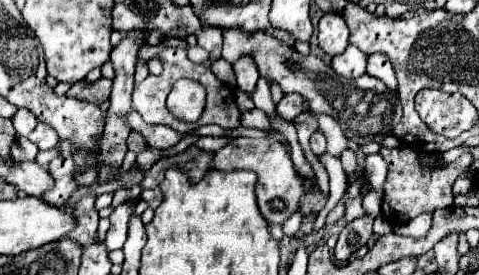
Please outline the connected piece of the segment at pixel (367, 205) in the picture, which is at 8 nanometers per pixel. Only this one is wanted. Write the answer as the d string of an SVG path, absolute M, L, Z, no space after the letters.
M368 189L368 193L364 195L364 209L370 213L370 216L377 218L381 216L381 203L384 197L384 191L376 191L376 189Z

